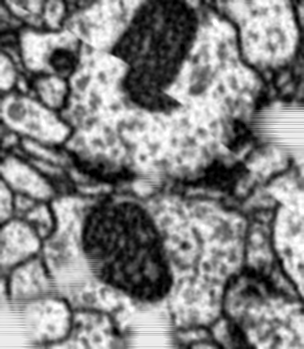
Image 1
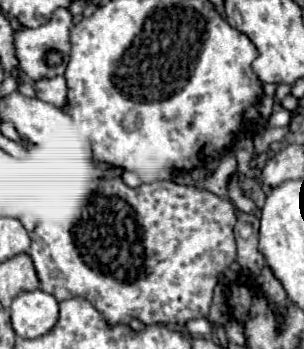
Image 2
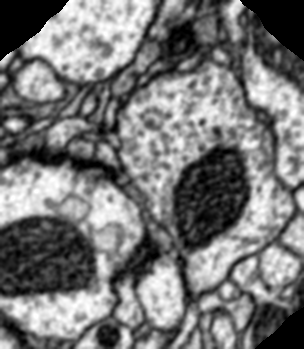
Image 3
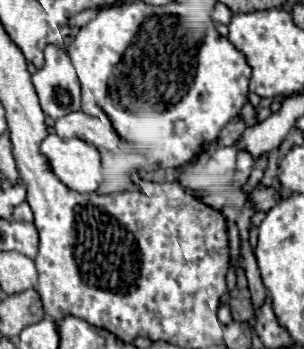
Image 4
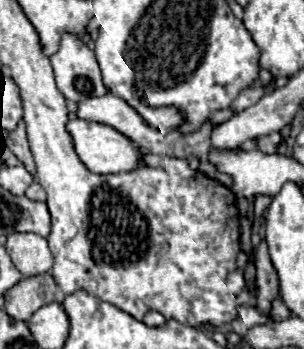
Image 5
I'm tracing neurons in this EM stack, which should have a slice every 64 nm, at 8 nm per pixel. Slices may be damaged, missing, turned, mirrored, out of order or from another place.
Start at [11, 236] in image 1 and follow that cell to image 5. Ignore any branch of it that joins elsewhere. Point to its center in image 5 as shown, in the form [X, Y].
[31, 254]

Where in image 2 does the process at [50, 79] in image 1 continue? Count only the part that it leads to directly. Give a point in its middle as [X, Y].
[54, 91]

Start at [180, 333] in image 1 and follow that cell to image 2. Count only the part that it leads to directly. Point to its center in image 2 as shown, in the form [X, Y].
[198, 327]

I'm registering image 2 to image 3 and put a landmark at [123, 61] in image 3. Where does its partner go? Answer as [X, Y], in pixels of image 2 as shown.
[262, 244]

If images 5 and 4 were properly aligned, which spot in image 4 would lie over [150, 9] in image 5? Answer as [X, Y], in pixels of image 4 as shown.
[137, 34]

